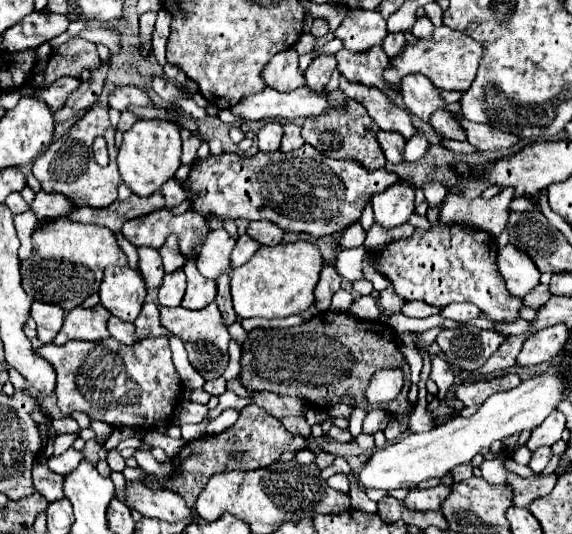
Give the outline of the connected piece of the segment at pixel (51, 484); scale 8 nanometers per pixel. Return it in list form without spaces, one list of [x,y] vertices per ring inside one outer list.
[[[37,458],[35,468],[31,470],[35,492],[41,494],[47,502],[55,502],[63,498],[63,476],[47,470],[47,458]]]

